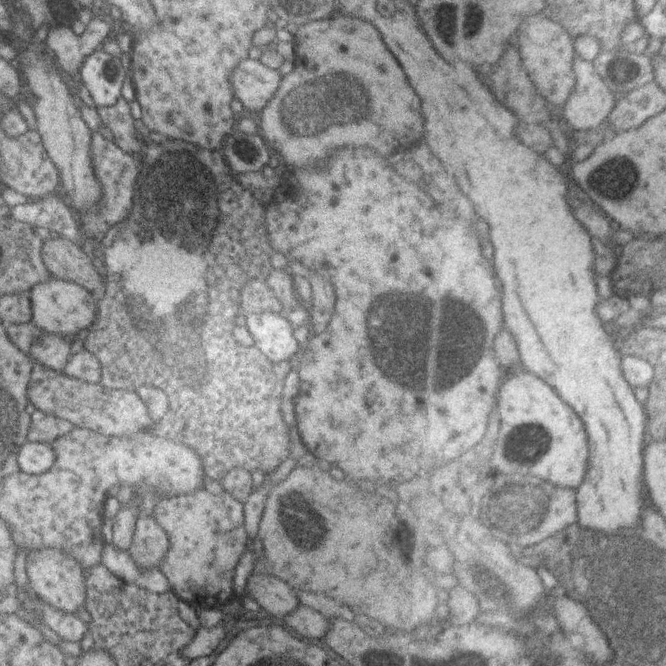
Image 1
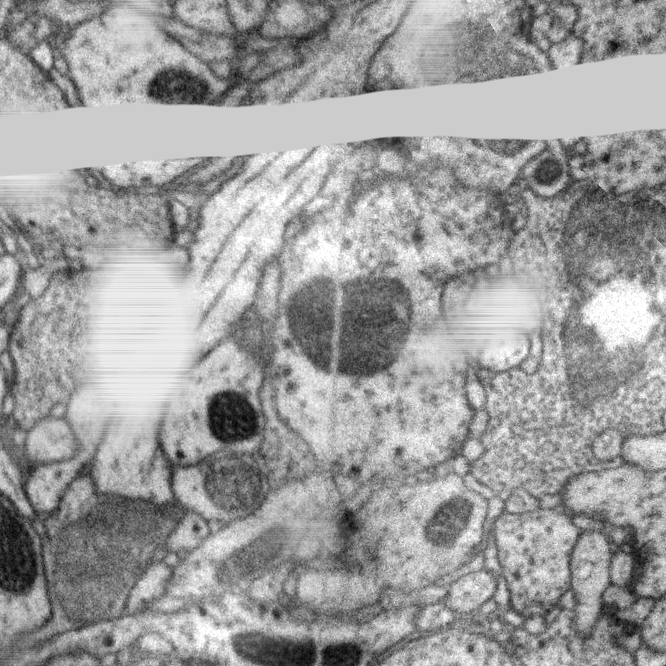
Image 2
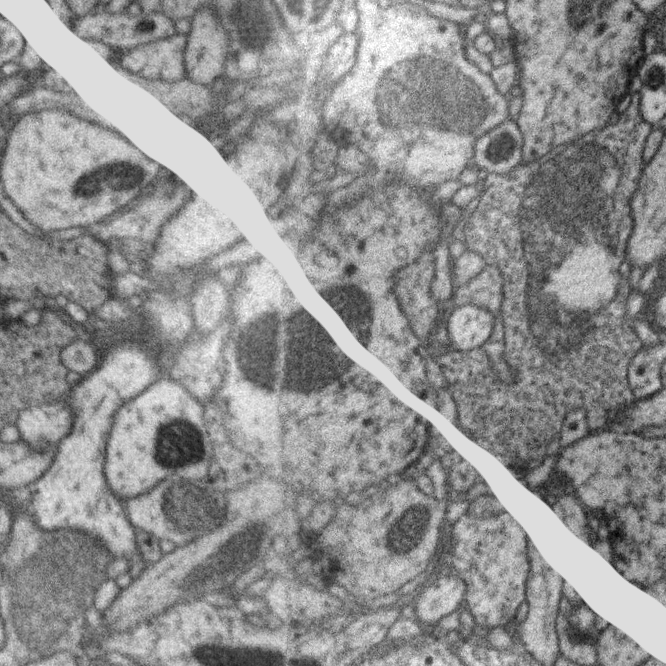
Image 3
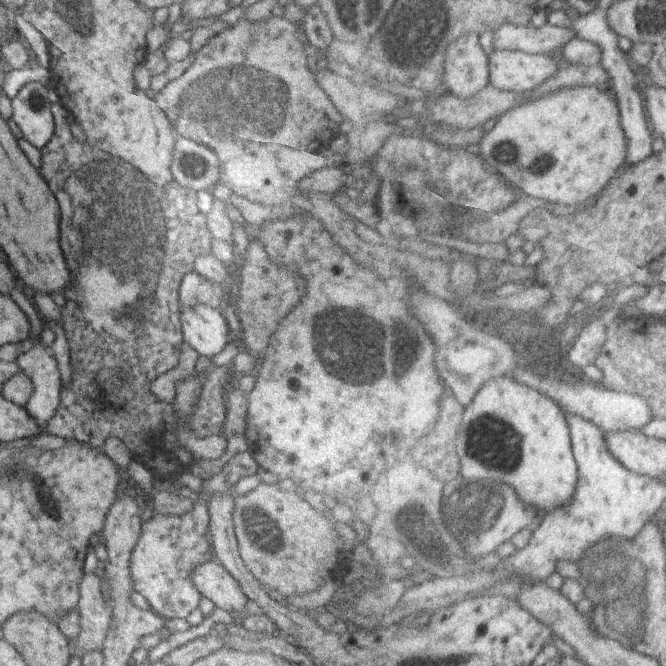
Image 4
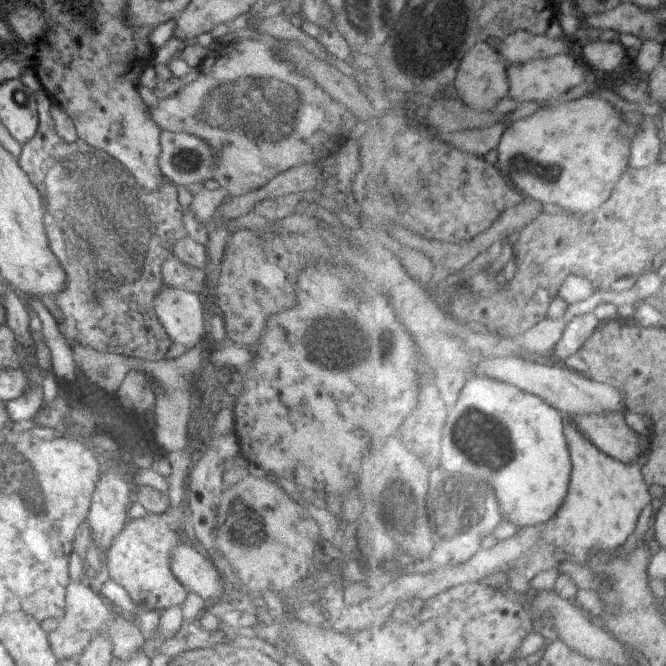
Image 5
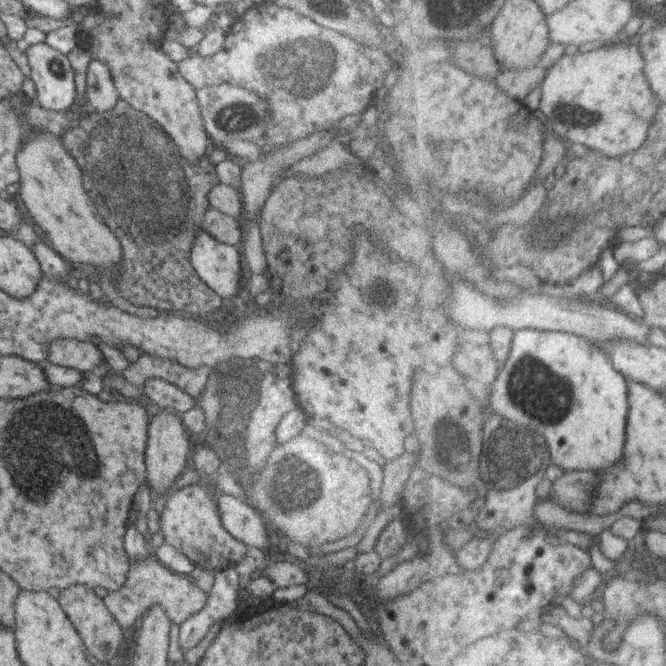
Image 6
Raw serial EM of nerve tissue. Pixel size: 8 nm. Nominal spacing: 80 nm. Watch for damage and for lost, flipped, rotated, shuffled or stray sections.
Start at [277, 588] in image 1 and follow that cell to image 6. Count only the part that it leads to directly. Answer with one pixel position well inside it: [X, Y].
[245, 523]

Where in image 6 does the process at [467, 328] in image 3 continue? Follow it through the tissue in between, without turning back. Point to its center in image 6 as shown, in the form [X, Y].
[217, 265]

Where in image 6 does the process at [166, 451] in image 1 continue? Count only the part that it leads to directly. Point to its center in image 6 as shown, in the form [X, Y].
[58, 494]

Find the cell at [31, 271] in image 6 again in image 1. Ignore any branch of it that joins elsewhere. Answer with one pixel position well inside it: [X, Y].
[59, 307]

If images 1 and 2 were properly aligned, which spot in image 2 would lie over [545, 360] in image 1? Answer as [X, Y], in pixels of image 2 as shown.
[223, 319]

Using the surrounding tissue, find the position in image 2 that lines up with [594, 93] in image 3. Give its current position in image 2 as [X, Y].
[657, 147]

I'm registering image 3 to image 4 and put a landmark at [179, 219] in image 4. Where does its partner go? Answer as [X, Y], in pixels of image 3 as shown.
[508, 204]

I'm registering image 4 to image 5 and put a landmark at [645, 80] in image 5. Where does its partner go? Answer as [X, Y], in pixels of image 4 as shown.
[631, 74]

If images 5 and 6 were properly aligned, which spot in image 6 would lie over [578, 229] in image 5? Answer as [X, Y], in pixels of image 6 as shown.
[622, 171]

